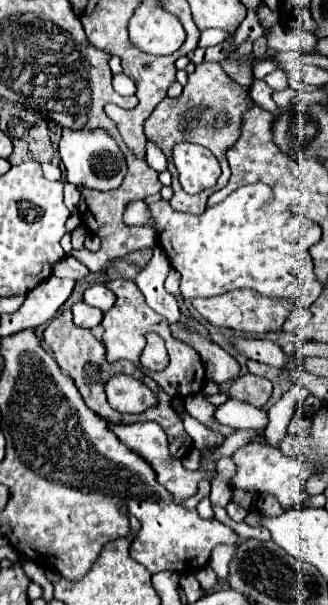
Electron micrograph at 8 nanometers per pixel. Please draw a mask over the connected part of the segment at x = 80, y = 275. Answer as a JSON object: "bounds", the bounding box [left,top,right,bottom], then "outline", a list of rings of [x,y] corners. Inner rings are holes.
{"bounds":[53,257,89,281],"outline":[[[69,257],[69,259],[63,259],[59,265],[55,265],[53,273],[59,277],[71,277],[71,279],[79,281],[79,279],[87,279],[89,269],[85,265],[81,265],[75,257]]]}

